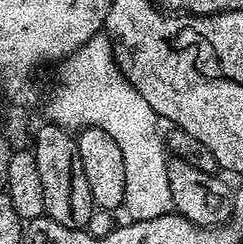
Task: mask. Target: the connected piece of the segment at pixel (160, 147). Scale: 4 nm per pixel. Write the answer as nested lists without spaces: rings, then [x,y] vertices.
[[[98,33],[61,61],[58,70],[58,84],[48,100],[46,118],[67,130],[96,127],[112,134],[126,162],[123,209],[128,212],[127,217],[148,221],[169,215],[173,204],[167,172],[168,154],[162,130],[158,128],[160,118],[124,78],[111,41]]]

